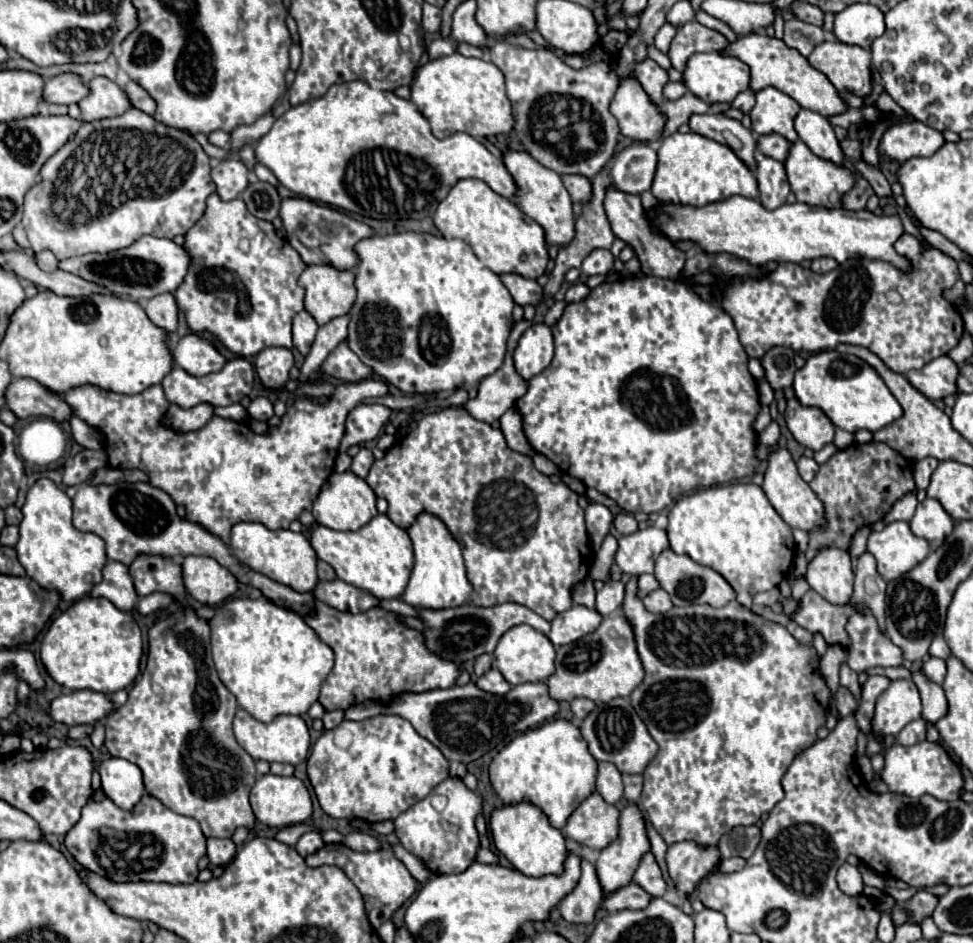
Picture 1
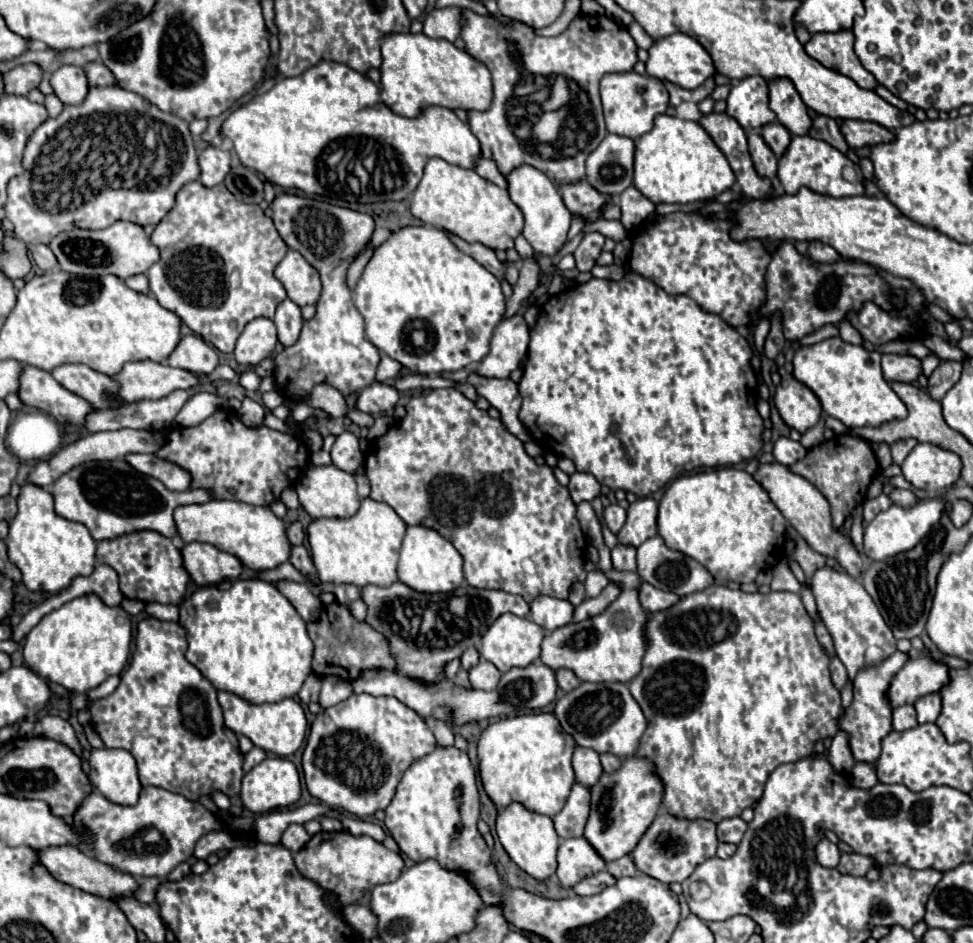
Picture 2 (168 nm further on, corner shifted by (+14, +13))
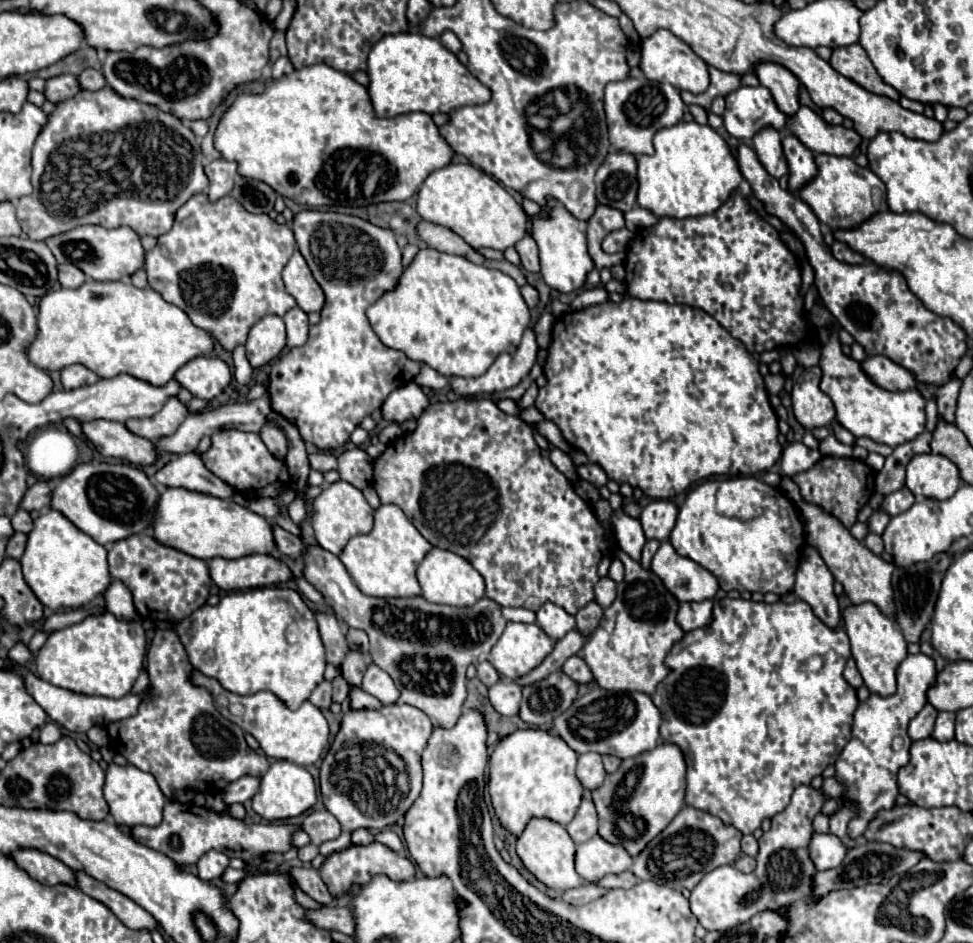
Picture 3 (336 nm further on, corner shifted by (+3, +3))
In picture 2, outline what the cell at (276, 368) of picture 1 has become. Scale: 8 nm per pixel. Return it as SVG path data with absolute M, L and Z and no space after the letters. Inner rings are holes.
M254 318L240 334L234 358L242 366L256 366L268 358L276 346L276 328L270 318Z

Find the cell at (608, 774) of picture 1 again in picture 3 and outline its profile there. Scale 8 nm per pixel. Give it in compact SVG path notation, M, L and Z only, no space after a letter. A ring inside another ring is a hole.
M591 752L591 754L581 754L579 756L579 762L577 762L577 778L579 782L589 788L589 790L597 790L603 780L605 780L607 772L603 768L603 762L601 762L601 756Z

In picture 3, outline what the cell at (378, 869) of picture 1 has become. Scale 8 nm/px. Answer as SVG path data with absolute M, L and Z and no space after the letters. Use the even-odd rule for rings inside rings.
M371 842L367 846L349 846L341 852L333 852L331 856L325 858L323 866L319 868L321 880L325 882L325 886L329 888L329 892L335 898L349 894L351 886L365 886L367 882L371 882L371 878L375 878L379 874L385 874L391 880L411 880L415 876L415 866L409 858L403 858L403 856L395 854L385 844Z

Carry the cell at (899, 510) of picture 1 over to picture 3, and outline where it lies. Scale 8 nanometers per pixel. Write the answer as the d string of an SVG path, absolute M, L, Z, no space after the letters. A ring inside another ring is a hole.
M877 510L877 512L873 512L873 516L869 518L869 530L875 532L875 534L883 534L887 522L889 522L889 514L883 512L883 510Z

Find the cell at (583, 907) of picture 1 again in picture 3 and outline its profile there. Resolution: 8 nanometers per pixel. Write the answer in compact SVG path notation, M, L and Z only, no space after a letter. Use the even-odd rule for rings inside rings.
M593 836L589 842L577 846L575 870L587 884L595 884L607 874L625 872L631 864L633 860L625 848L609 844L601 836Z

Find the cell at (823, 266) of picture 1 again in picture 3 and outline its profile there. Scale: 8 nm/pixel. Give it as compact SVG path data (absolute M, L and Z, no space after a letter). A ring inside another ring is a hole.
M835 242L835 244L831 246L831 252L833 252L833 256L835 256L839 262L845 262L845 264L865 264L865 262L867 262L861 254L849 250L849 248L847 248L845 244L841 244L841 242Z

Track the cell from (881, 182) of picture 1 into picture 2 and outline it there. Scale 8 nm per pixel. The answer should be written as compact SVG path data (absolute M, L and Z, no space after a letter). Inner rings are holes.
M818 114L818 116L812 120L812 128L810 128L808 136L818 138L818 140L824 140L824 142L832 144L832 146L834 146L836 150L840 150L840 152L846 152L846 150L848 150L848 144L844 144L844 138L840 136L840 128L838 128L836 120L830 118L830 116Z

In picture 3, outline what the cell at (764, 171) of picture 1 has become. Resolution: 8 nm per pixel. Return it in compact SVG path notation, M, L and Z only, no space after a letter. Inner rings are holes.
M765 128L761 130L755 138L753 138L753 148L757 152L759 162L763 164L763 168L773 176L773 178L781 178L787 174L787 160L783 156L781 150L781 134L773 128Z

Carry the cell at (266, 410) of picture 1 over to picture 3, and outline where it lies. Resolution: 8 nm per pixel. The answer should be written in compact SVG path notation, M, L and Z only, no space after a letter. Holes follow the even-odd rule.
M267 422L267 426L263 426L263 430L259 430L259 436L275 458L285 458L287 438L285 438L283 430L279 430L277 426L271 426L271 422Z

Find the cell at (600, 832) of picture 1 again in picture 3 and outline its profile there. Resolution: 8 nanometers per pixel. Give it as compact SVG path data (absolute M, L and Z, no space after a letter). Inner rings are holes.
M583 798L575 818L565 826L575 844L587 842L597 834L597 812L591 798Z

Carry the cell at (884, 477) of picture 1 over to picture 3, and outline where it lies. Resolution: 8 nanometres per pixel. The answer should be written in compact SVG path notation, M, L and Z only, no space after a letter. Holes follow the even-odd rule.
M823 456L811 470L795 474L793 482L799 486L803 500L819 504L823 510L837 516L845 528L851 528L857 522L857 512L869 502L875 492L875 472L863 460L857 458L839 458Z

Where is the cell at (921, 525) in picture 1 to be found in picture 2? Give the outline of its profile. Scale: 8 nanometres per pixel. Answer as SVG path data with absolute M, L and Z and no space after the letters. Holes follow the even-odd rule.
M894 488L888 496L890 496L890 500L892 500L894 504L904 506L904 508L912 506L912 504L918 500L918 498L914 496L914 492L912 492L912 490L900 490L900 488Z

